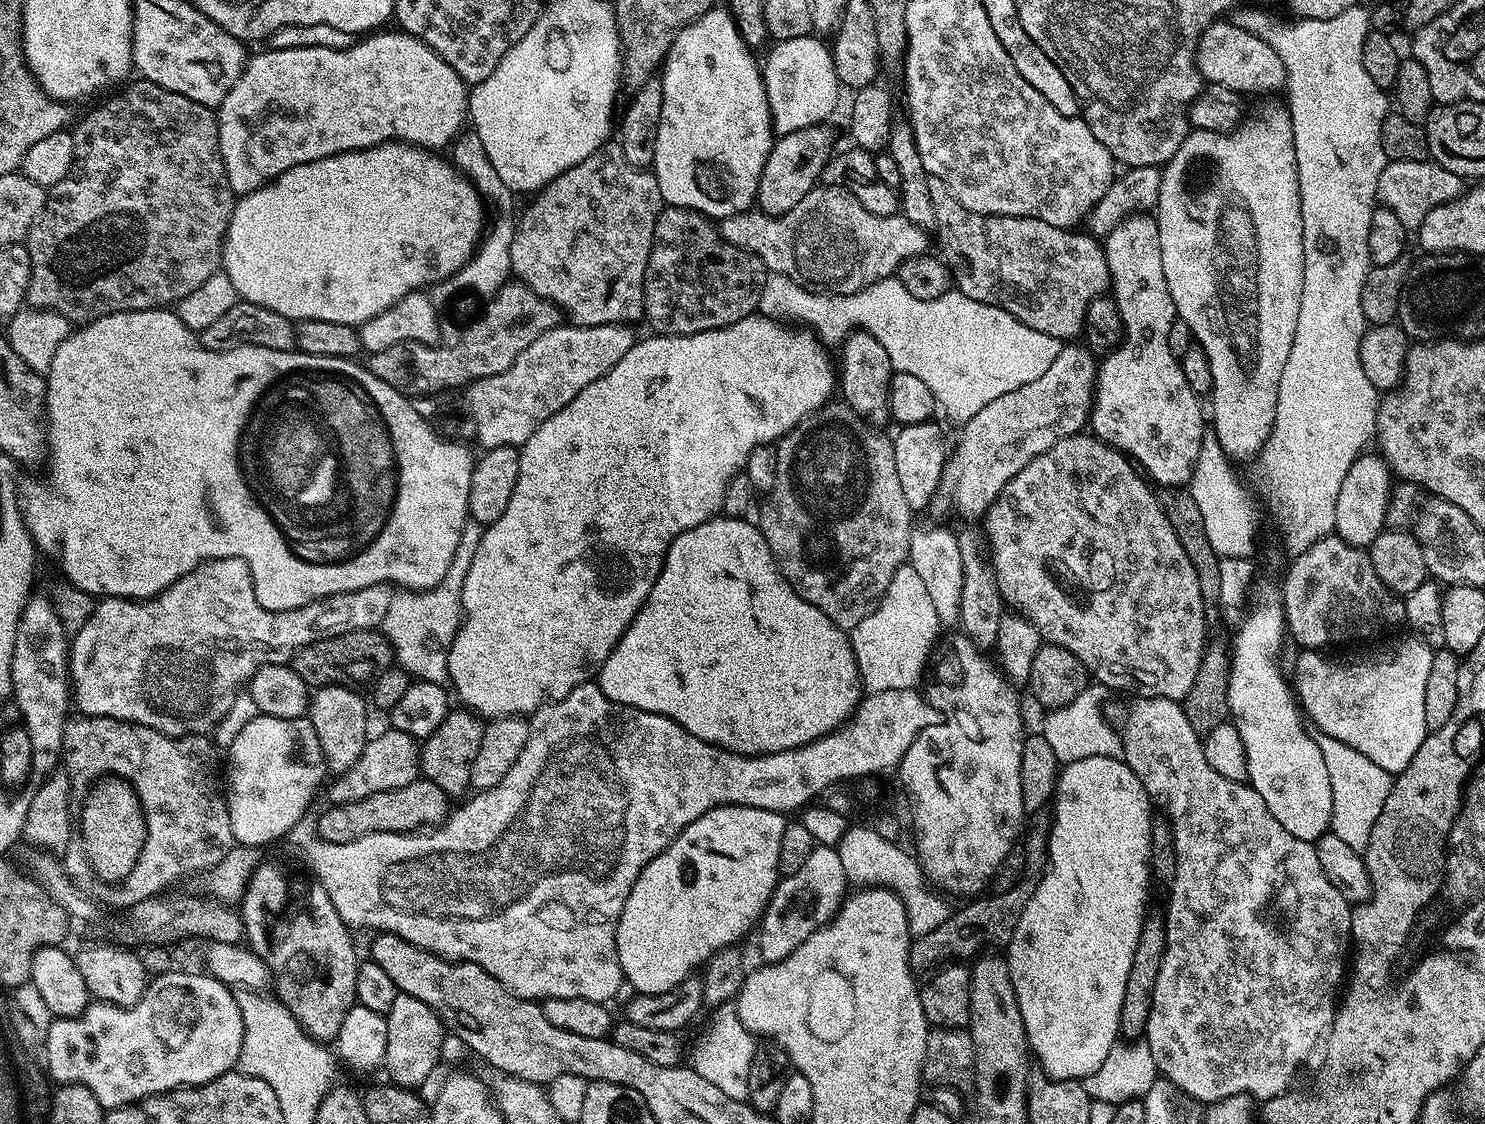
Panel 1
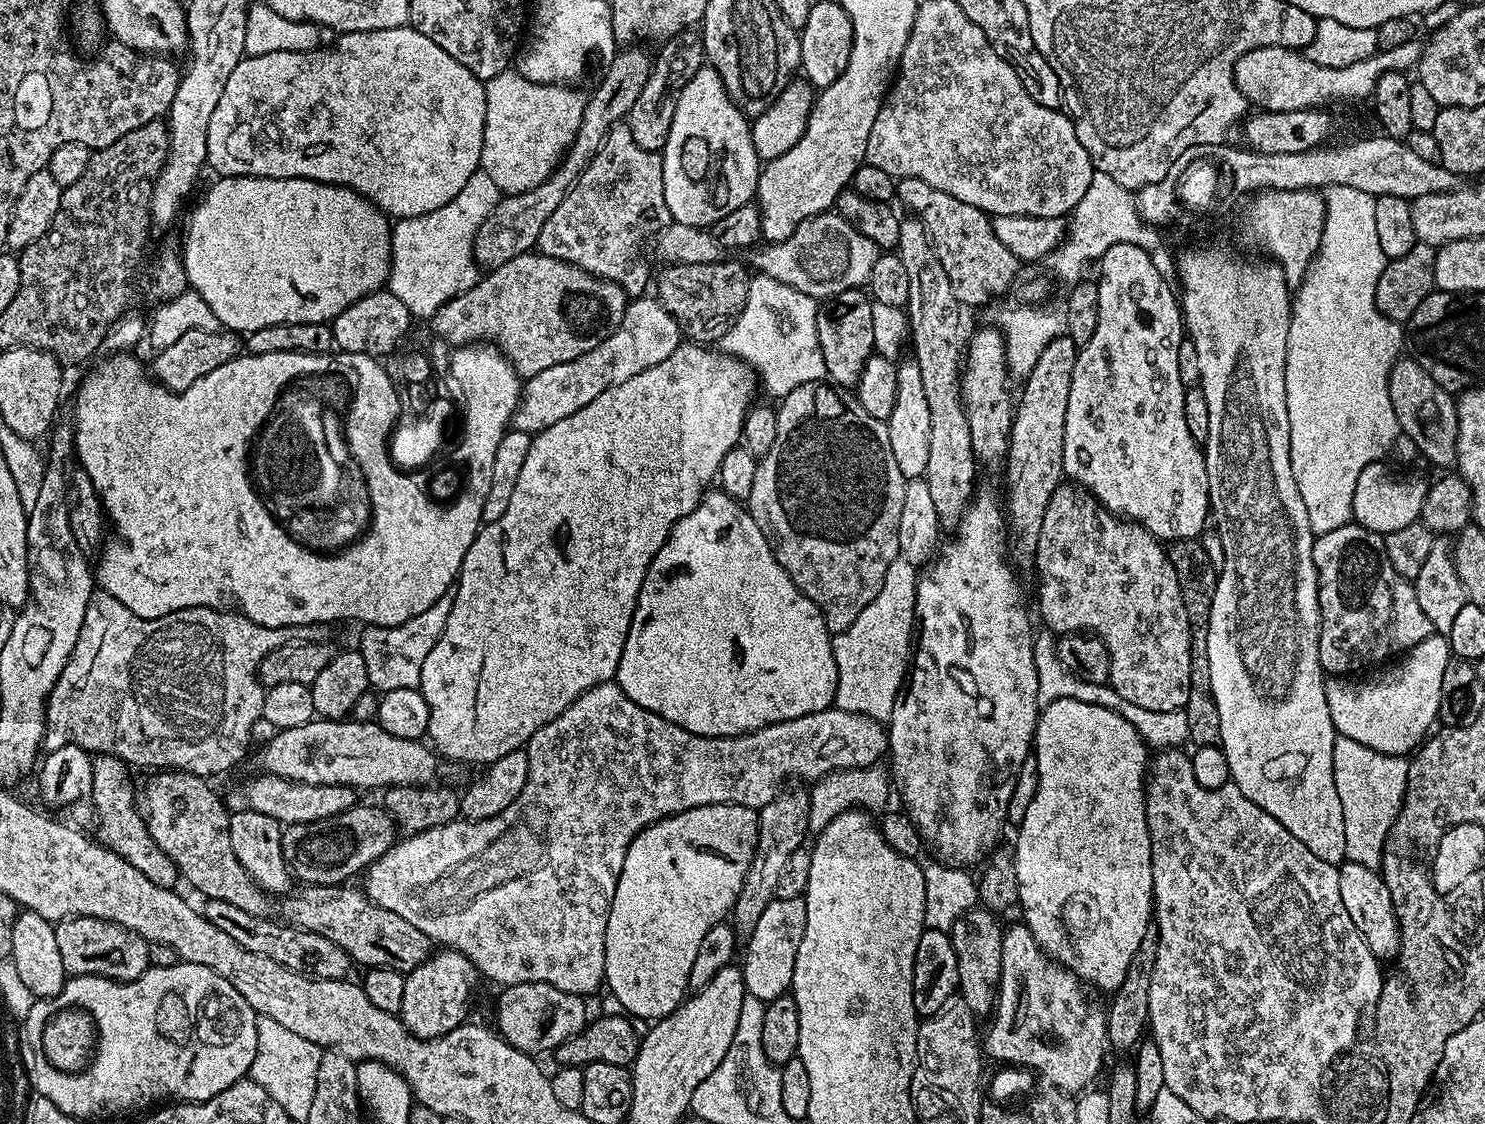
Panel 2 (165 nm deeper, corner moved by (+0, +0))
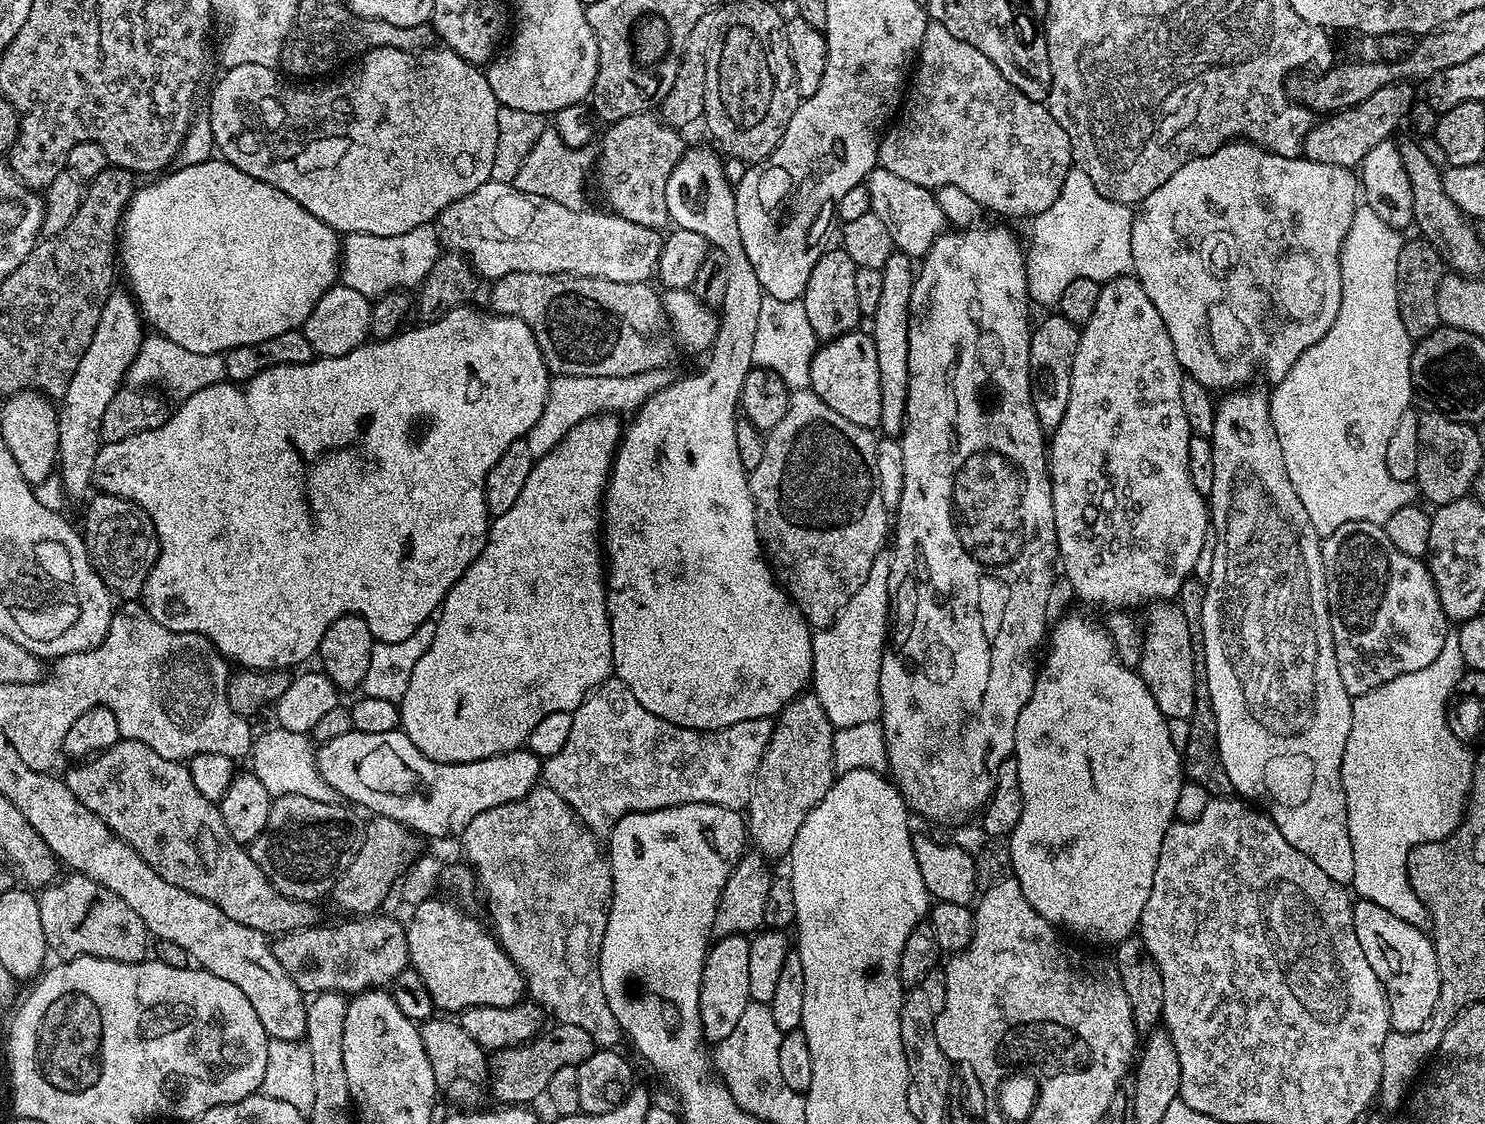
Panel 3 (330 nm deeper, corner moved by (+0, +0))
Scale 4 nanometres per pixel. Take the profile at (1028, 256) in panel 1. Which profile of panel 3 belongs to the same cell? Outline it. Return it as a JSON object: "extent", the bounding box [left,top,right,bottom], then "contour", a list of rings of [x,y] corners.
{"extent":[866,166,946,258],"contour":[[[879,166],[872,169],[866,183],[870,190],[871,212],[882,218],[886,230],[890,230],[893,245],[908,256],[923,258],[932,243],[946,231],[946,219],[935,195],[929,189],[906,182],[906,178],[898,178],[898,174],[890,174],[890,170]]]}

